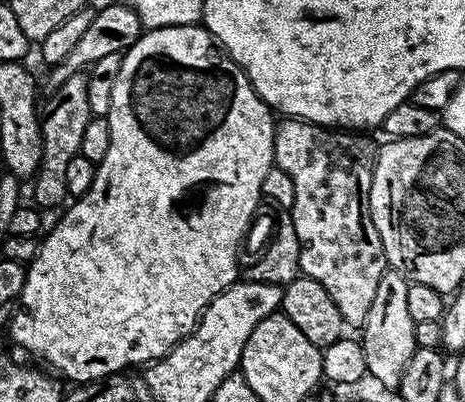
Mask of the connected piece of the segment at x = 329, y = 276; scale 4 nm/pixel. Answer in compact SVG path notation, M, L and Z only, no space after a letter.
M284 117L275 127L275 156L274 165L280 166L285 172L289 172L289 177L293 179L293 208L289 211L293 220L293 228L297 228L297 240L301 248L301 260L299 269L306 277L317 280L325 292L329 292L329 297L333 299L333 304L337 304L337 312L341 312L344 323L348 327L362 328L365 320L369 316L369 308L373 305L373 295L377 293L377 284L381 284L383 271L388 269L387 258L383 255L383 245L381 236L377 232L377 224L373 224L373 216L369 208L369 192L371 191L371 181L375 171L375 156L377 153L376 143L371 143L366 138L366 133L352 132L347 128L332 128L330 126L318 126L315 122L305 122L302 118Z

